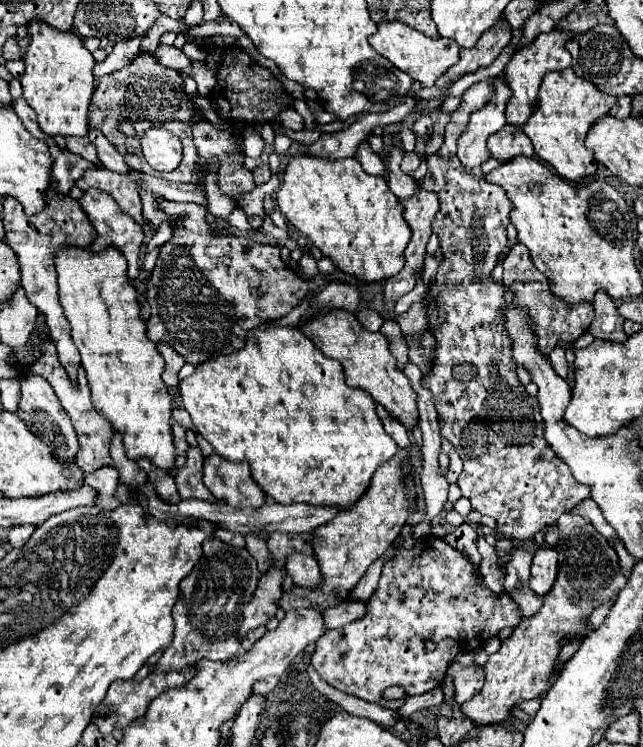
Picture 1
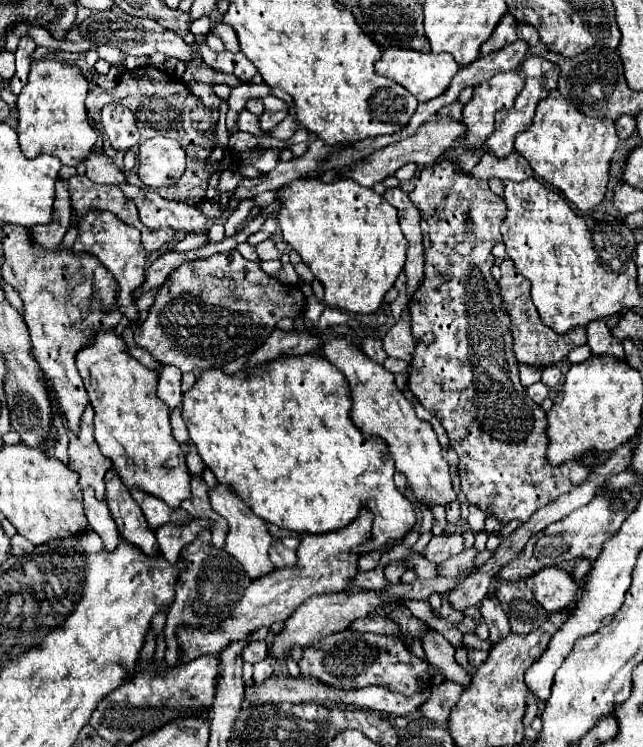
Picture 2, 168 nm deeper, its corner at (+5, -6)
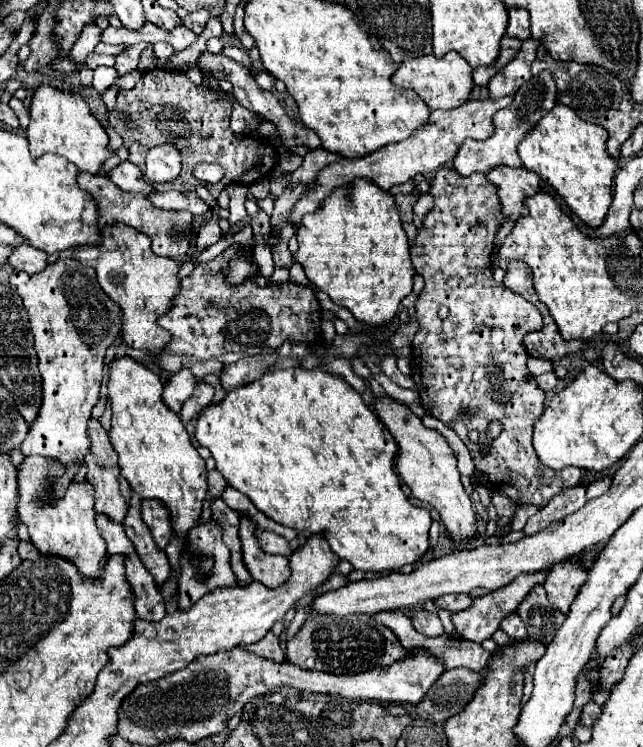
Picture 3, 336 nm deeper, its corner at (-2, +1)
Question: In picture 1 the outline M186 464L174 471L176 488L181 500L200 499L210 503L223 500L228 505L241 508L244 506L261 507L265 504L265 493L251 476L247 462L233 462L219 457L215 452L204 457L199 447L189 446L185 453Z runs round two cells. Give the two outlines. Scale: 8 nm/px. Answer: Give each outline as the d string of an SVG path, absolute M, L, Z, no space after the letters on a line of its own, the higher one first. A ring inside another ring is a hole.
M189 446L185 453L186 464L180 470L174 471L176 488L181 500L200 499L210 503L217 499L203 483L204 456L199 447Z
M214 452L204 458L203 483L214 498L233 507L265 504L265 493L252 478L247 462L228 461Z

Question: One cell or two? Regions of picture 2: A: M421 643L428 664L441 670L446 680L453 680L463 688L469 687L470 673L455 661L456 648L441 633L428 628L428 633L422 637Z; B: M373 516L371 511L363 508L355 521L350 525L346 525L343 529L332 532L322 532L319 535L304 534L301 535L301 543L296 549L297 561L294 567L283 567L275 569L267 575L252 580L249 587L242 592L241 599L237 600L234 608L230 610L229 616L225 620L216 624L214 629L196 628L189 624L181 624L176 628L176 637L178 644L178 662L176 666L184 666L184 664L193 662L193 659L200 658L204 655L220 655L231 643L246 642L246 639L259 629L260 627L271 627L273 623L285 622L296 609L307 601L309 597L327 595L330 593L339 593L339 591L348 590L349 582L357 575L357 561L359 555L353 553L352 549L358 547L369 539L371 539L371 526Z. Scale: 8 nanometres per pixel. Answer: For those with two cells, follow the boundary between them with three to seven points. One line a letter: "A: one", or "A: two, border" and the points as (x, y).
A: one
B: one

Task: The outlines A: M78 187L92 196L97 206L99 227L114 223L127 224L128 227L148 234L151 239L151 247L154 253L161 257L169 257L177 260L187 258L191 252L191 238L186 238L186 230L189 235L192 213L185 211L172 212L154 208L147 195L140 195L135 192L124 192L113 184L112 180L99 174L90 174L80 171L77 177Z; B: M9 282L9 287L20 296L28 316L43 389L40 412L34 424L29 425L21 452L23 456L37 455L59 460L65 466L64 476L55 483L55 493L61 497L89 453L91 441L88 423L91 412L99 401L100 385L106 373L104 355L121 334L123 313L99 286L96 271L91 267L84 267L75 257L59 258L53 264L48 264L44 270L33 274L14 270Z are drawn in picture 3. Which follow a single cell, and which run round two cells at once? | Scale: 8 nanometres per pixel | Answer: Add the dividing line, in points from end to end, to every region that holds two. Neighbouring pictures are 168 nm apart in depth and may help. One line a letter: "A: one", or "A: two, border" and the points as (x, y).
A: one
B: one

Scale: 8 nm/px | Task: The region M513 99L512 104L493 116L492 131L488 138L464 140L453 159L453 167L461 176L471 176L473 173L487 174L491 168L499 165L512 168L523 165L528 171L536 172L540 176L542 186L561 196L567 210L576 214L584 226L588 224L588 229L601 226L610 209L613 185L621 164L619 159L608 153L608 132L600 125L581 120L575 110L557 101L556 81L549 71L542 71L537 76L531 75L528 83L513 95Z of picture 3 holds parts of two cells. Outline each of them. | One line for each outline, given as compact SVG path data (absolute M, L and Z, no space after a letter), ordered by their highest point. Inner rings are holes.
M542 71L539 75L531 75L528 83L513 95L512 104L502 108L493 116L491 135L485 140L467 139L453 159L453 167L461 176L471 176L473 173L487 174L491 168L503 165L505 167L519 168L521 158L518 155L520 141L527 133L539 123L546 113L556 105L557 87L551 72Z
M560 101L540 119L518 146L521 165L540 176L542 186L561 196L568 211L576 214L588 229L604 222L613 199L613 185L620 160L608 153L608 132L600 125L580 119Z

